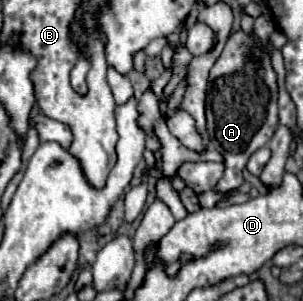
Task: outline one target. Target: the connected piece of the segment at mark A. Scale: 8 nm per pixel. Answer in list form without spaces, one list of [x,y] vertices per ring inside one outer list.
[[[258,16],[254,22],[258,42],[242,30],[236,30],[228,38],[220,58],[216,60],[208,76],[208,144],[212,144],[214,150],[218,150],[224,156],[224,176],[216,186],[216,190],[220,192],[234,190],[242,184],[242,170],[246,166],[246,160],[252,156],[252,152],[268,144],[270,136],[278,126],[278,86],[276,72],[272,70],[268,56],[268,50],[272,50],[272,46],[268,44],[268,36],[272,30],[274,24],[266,16]]]

